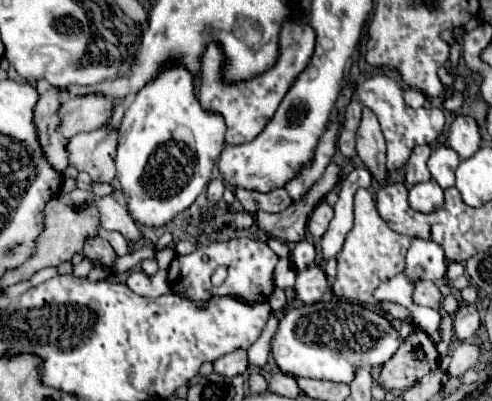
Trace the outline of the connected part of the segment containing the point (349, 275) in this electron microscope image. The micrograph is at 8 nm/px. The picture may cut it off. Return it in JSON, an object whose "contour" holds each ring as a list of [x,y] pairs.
{"contour":[[[359,189],[355,193],[355,225],[349,231],[349,235],[345,237],[343,249],[337,255],[337,277],[331,285],[331,291],[335,297],[351,301],[351,303],[359,303],[363,307],[373,307],[375,311],[385,313],[387,319],[401,319],[407,321],[411,319],[411,313],[403,313],[403,307],[399,303],[391,303],[391,301],[377,301],[373,297],[375,289],[393,279],[395,275],[403,273],[403,265],[405,265],[405,251],[409,249],[411,239],[395,233],[377,213],[375,209],[375,201],[373,195],[367,189]]]}

